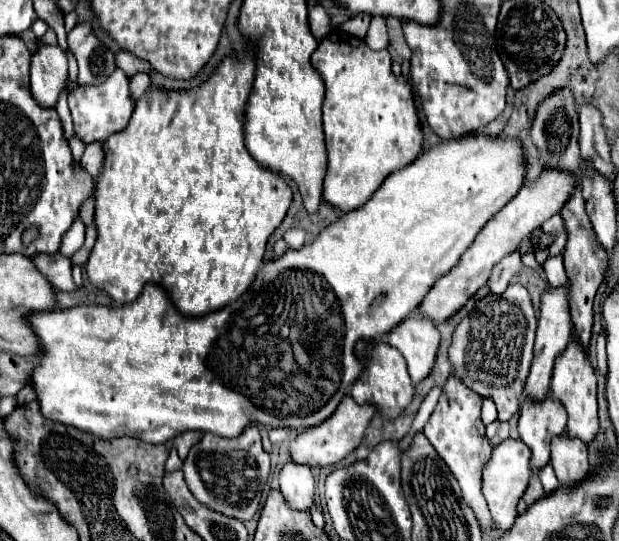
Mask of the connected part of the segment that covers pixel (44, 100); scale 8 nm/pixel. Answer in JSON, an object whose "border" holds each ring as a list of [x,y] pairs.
{"border":[[[39,43],[39,47],[31,53],[31,93],[43,107],[55,107],[59,91],[67,85],[67,59],[65,53],[59,47],[47,47],[45,43]]]}

